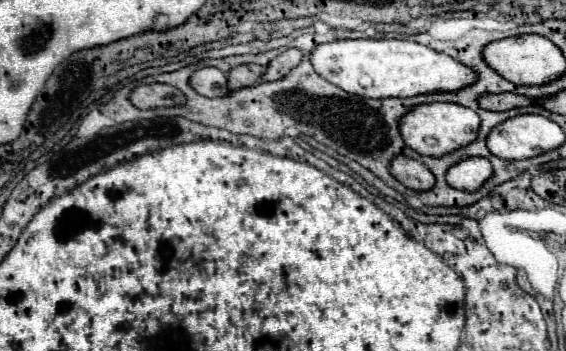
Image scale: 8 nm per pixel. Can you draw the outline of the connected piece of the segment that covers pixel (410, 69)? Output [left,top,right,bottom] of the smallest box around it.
[312,40,478,98]

